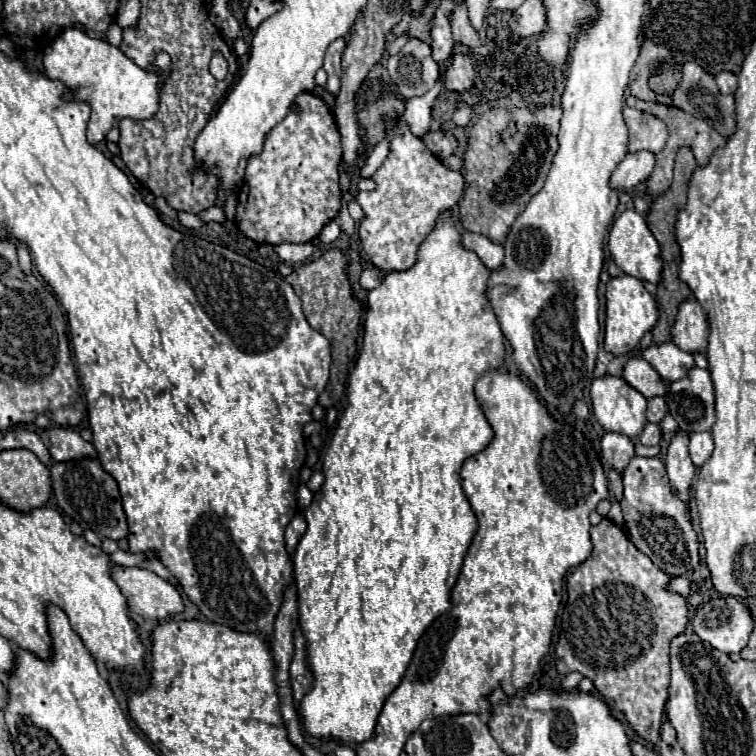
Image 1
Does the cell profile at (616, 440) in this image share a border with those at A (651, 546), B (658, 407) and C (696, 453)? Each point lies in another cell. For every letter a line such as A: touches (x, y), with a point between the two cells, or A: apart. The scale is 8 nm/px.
A: touches (627, 463)
B: apart
C: apart

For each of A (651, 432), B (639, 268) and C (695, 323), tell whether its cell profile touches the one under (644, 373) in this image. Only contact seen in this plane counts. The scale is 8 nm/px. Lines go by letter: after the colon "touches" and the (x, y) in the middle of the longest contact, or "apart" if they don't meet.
A: apart
B: apart
C: apart

